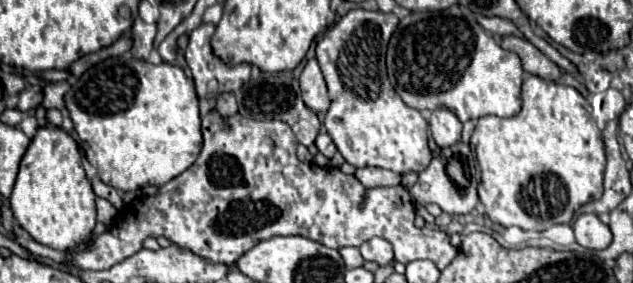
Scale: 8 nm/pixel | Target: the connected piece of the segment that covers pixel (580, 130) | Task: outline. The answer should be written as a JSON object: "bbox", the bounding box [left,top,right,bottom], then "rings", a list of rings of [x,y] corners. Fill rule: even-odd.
{"bbox":[469,76,606,232],"rings":[[[528,76],[522,84],[520,98],[522,107],[518,116],[480,118],[469,144],[482,170],[477,192],[486,208],[486,216],[502,226],[518,226],[532,232],[542,232],[554,224],[570,222],[582,204],[602,196],[606,150],[600,128],[582,106],[586,100],[574,88],[548,82],[540,76]]]}

